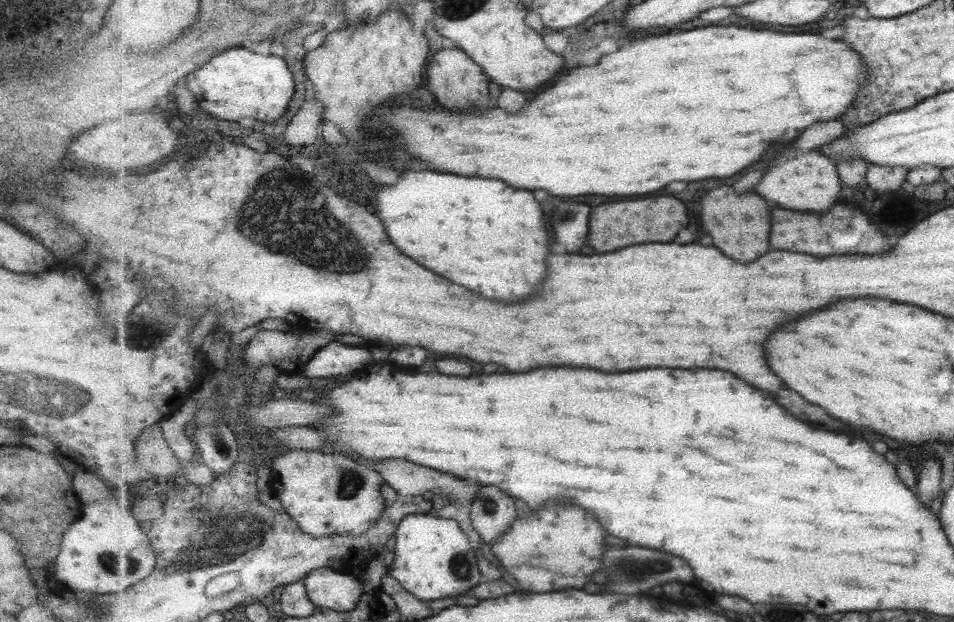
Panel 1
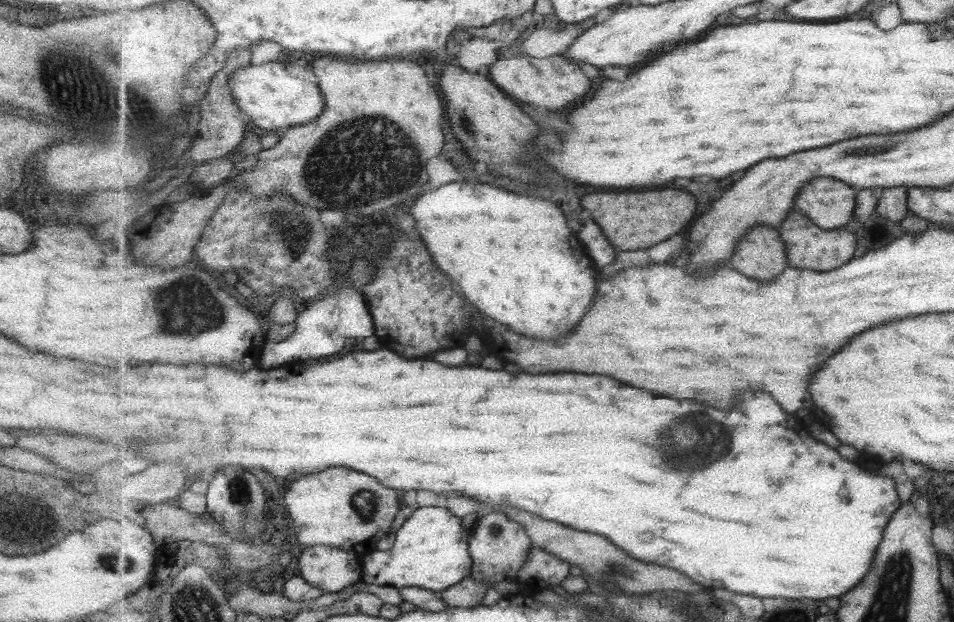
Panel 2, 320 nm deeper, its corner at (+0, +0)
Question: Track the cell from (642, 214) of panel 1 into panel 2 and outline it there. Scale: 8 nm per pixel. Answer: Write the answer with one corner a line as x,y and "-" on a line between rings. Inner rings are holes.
673,188
641,194
589,194
583,198
583,206
591,210
595,222
621,250
641,250
665,242
679,234
681,226
685,226
697,212
695,196

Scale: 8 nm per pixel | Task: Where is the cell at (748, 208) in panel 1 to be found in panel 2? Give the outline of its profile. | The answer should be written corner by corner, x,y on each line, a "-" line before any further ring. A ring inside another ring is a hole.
756,226
741,239
729,262
745,276
771,282
789,267
785,242
777,229

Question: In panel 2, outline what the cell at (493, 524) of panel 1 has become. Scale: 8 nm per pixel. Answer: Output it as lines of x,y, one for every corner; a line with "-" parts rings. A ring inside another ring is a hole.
504,510
483,514
478,526
472,532
470,552
473,566
471,576
481,584
498,584
504,580
514,580
521,568
526,565
534,546
532,538
521,523
512,519

